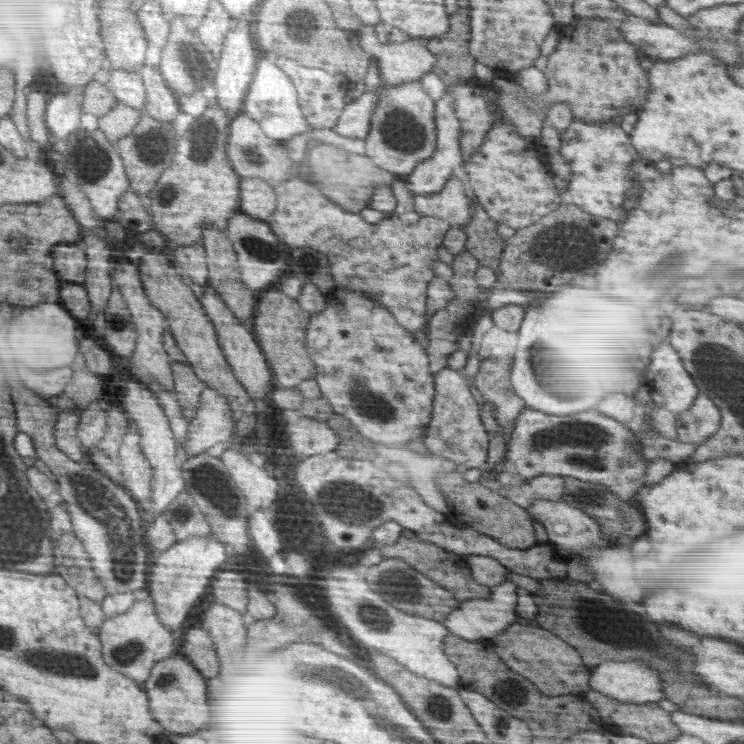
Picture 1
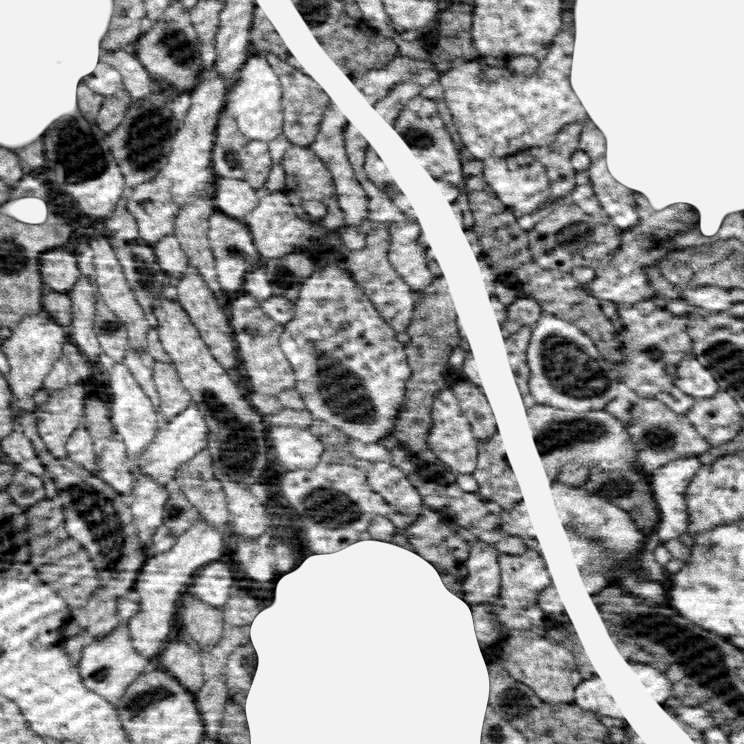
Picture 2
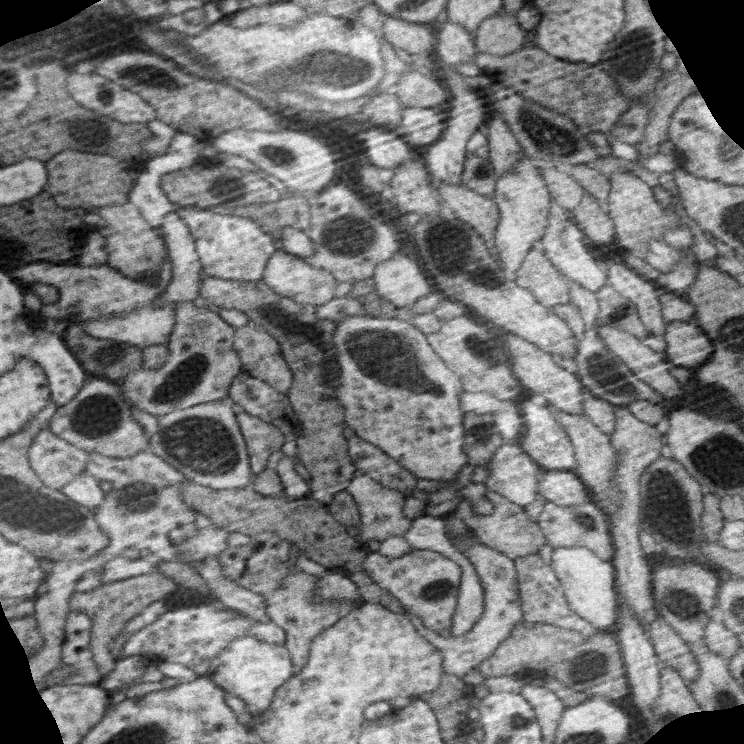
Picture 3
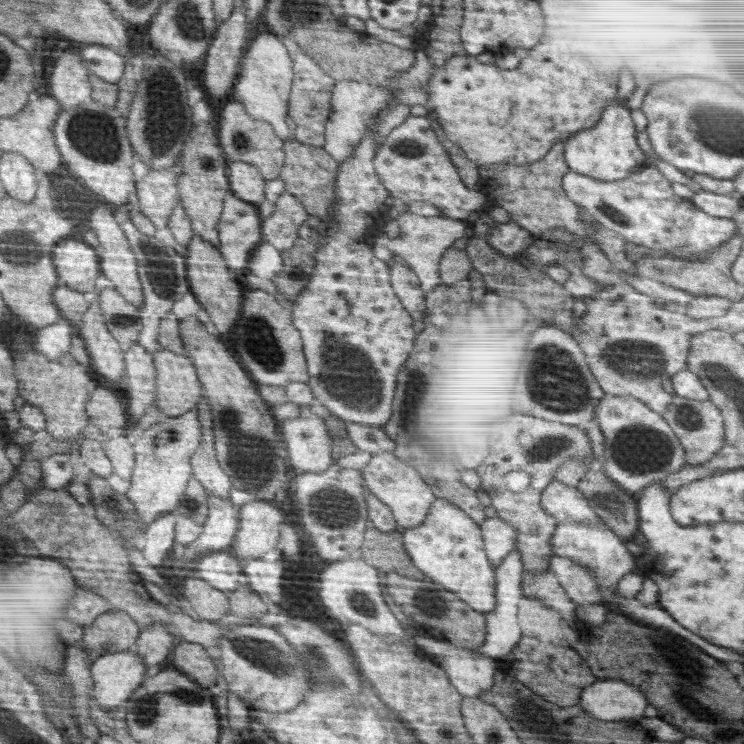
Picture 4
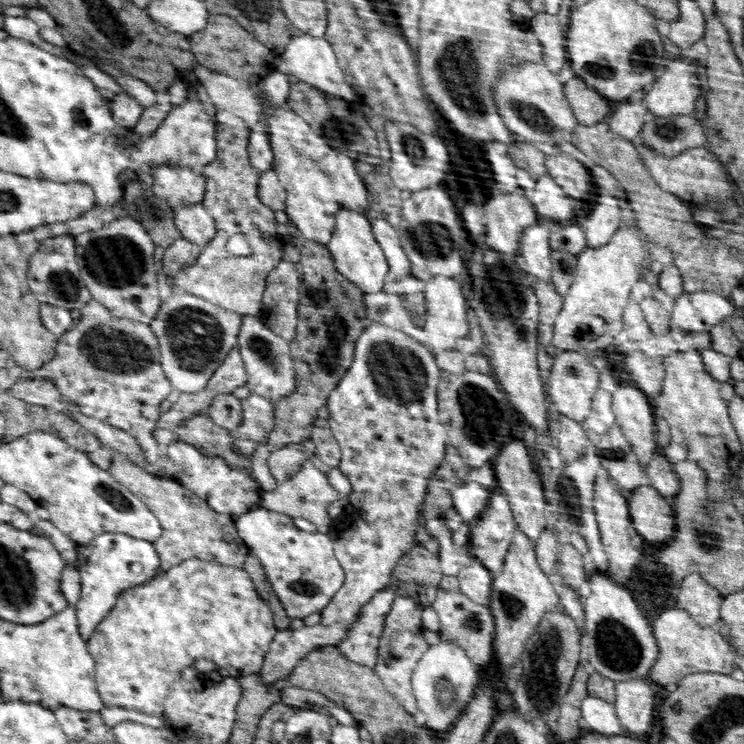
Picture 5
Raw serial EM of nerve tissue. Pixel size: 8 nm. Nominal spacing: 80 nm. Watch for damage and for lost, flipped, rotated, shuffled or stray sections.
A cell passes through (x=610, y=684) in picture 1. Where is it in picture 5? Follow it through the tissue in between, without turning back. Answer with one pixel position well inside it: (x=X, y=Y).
(x=184, y=14)

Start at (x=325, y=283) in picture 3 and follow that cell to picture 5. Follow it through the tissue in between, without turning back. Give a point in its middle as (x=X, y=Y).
(x=355, y=253)

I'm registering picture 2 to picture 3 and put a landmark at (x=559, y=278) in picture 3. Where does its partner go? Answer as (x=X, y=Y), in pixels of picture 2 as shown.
(x=151, y=384)

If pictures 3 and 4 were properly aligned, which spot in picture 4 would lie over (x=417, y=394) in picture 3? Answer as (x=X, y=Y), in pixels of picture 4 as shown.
(x=340, y=333)

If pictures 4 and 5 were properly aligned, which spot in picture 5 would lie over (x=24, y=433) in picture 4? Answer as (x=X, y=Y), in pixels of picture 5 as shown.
(x=725, y=355)

